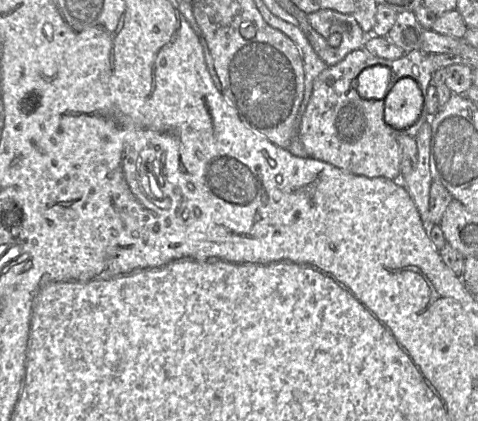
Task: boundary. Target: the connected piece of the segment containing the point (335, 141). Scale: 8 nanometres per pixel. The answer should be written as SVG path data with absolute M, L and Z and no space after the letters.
M363 48L350 52L341 62L328 66L314 80L312 94L302 116L298 132L299 140L308 154L308 159L318 160L340 170L366 177L386 177L392 180L397 180L401 177L401 138L409 136L416 140L416 135L423 122L416 122L408 130L404 131L394 129L384 119L385 99L367 100L359 96L356 91L358 75L365 68L379 64L385 65L392 70L389 92L400 79L411 78L418 83L424 98L426 97L427 88L431 84L433 75L433 63L428 54L421 50L415 50L405 54L402 58L390 60L374 56Z

